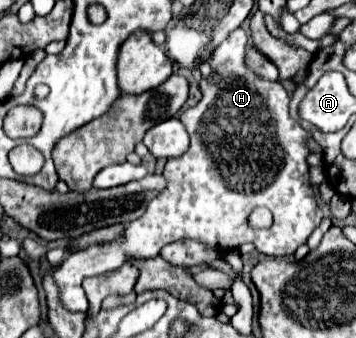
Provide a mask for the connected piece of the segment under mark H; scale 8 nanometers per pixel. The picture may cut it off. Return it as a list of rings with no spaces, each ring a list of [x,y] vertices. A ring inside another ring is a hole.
[[[237,27],[211,53],[209,63],[213,71],[209,77],[203,77],[199,81],[203,99],[195,107],[179,115],[181,123],[189,131],[191,147],[181,157],[167,159],[167,165],[163,171],[163,177],[167,179],[167,189],[161,191],[147,205],[145,215],[125,225],[121,239],[113,243],[105,243],[105,245],[93,245],[85,251],[73,253],[63,261],[61,269],[55,271],[55,281],[61,289],[61,301],[67,309],[83,311],[83,313],[87,311],[89,301],[81,287],[81,281],[85,277],[119,269],[123,261],[129,261],[129,259],[157,257],[159,251],[173,241],[199,239],[207,243],[209,247],[215,247],[217,251],[237,249],[239,245],[249,241],[263,255],[285,257],[285,255],[293,255],[299,245],[307,243],[313,229],[321,223],[323,211],[317,205],[317,193],[311,185],[309,163],[307,163],[307,157],[311,153],[307,147],[307,143],[311,141],[311,133],[291,119],[289,115],[291,95],[285,91],[285,87],[281,83],[259,77],[253,69],[247,67],[247,61],[245,61],[247,47],[249,47],[249,37],[241,27]],[[259,205],[269,207],[273,213],[273,225],[269,229],[251,229],[247,225],[249,213]]]

